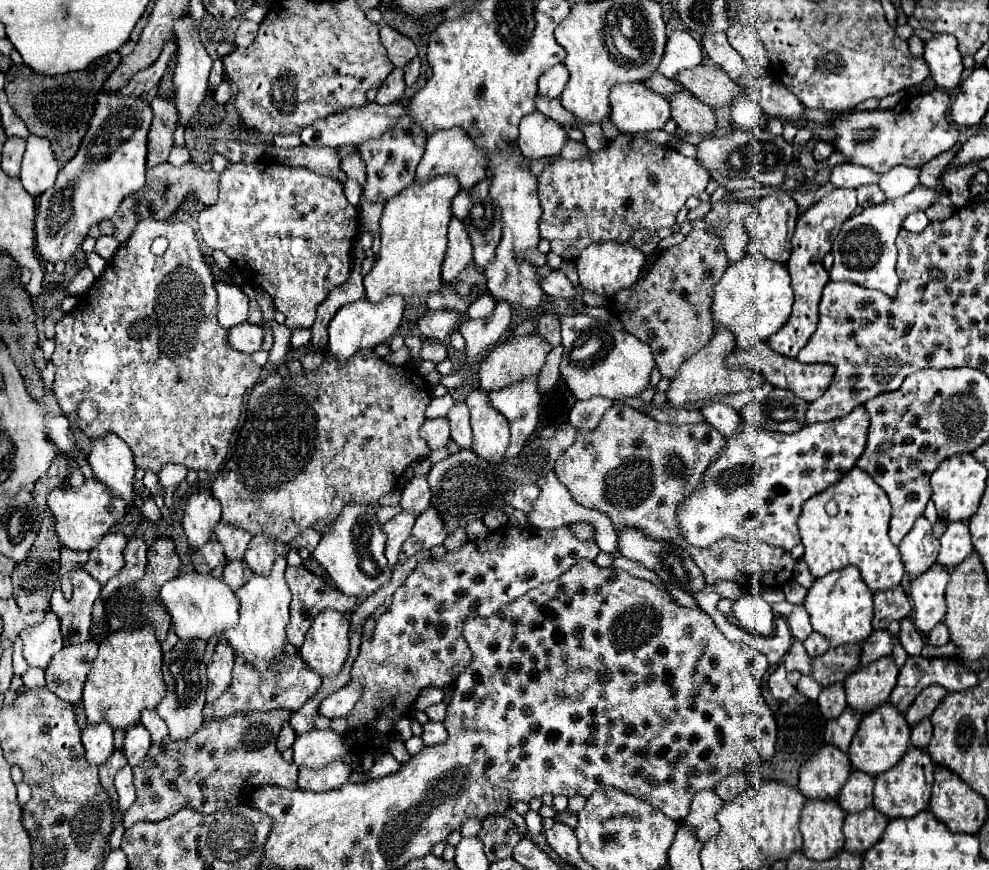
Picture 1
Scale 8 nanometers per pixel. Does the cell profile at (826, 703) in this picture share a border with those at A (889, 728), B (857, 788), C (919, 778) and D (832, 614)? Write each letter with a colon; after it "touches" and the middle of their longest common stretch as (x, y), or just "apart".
A: apart
B: apart
C: apart
D: apart

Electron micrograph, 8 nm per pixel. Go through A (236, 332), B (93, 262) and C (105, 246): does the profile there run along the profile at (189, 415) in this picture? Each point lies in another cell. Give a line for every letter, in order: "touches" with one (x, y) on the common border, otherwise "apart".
A: touches (232, 347)
B: touches (103, 272)
C: touches (114, 253)

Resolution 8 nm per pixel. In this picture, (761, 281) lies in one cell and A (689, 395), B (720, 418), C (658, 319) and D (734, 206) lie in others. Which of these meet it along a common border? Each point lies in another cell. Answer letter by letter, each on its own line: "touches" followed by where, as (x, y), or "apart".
A: touches (729, 332)
B: apart
C: touches (713, 294)
D: touches (740, 259)

